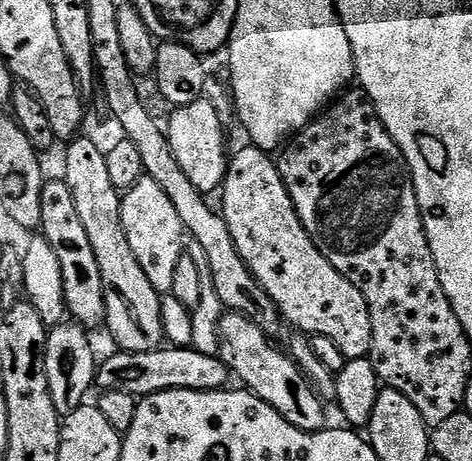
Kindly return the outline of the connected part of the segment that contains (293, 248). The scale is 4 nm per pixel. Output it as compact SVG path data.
M245 144L238 154L236 151L230 157L220 198L219 210L227 228L231 228L231 238L239 248L239 256L243 256L247 268L251 268L267 296L271 296L282 319L288 325L290 322L294 331L313 338L327 336L327 340L335 340L339 352L343 352L347 360L369 358L373 329L367 300L363 292L319 252L307 228L303 228L283 184L283 176L277 171L276 161L259 147Z

